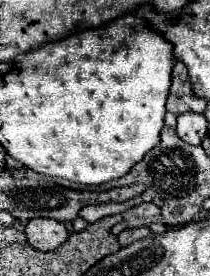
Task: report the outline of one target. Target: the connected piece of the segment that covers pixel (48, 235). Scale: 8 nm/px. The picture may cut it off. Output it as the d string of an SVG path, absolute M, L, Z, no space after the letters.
M34 218L26 224L26 240L40 252L56 250L62 242L68 240L68 236L68 228L52 218Z

